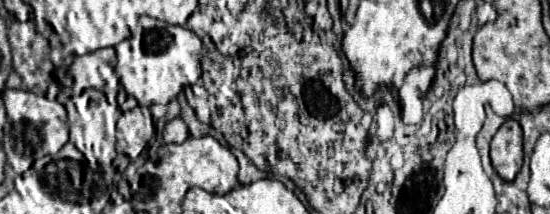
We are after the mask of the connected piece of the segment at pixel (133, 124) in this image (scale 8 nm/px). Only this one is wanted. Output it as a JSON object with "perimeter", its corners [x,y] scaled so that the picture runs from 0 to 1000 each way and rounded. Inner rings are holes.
{"perimeter":[[[265,500],[222,523],[211,598],[211,706],[236,729],[236,748],[247,748],[282,636],[282,579]]]}

